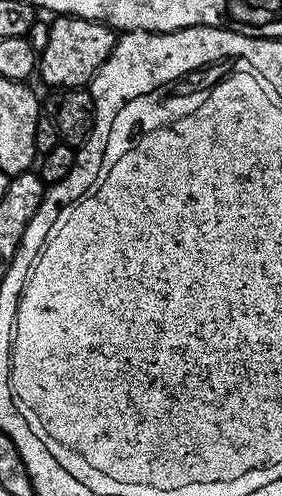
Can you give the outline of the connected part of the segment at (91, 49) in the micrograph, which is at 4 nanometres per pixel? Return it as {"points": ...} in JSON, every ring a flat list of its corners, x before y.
{"points":[[58,16,50,22,48,32,48,44,38,55,37,77,43,78,48,85,58,90,76,90,89,87,90,81,96,76,96,72,108,60,116,41,116,34,105,22,93,22,87,18,76,18,73,16]]}

